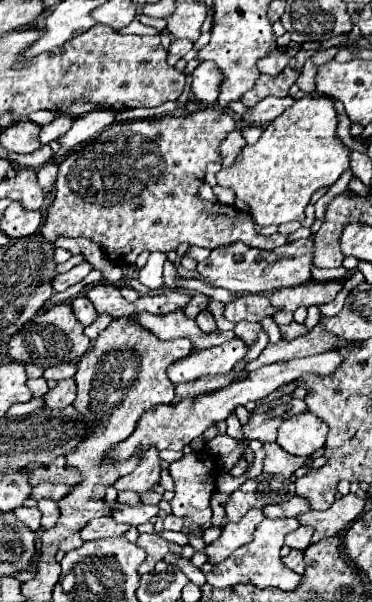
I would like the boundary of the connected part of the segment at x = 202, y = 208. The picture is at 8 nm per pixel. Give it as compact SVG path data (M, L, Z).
M207 107L207 109L201 109L197 113L191 113L191 115L183 115L183 117L161 117L161 119L143 119L143 121L123 121L123 123L113 123L109 125L93 143L85 143L79 151L75 153L69 153L65 161L59 163L59 173L57 173L57 181L55 181L55 199L43 219L43 225L39 227L39 233L45 241L49 243L55 243L55 239L59 237L85 237L85 239L91 239L95 241L107 259L111 259L115 265L119 267L125 267L125 265L133 265L137 255L143 253L143 251L163 251L163 253L169 253L169 251L175 251L181 243L191 243L191 245L197 245L197 247L207 247L207 249L217 249L217 247L227 247L227 245L233 245L233 243L245 243L249 247L255 247L255 249L275 249L275 247L281 247L287 237L281 235L281 233L273 233L273 237L265 237L261 233L255 231L255 223L251 219L249 213L241 213L239 209L235 207L229 207L229 205L221 205L221 203L213 203L213 201L205 201L199 197L199 187L205 183L205 167L207 163L219 163L221 161L221 153L219 153L219 145L225 141L225 137L237 129L237 123L233 119L231 113L219 109L219 107Z

